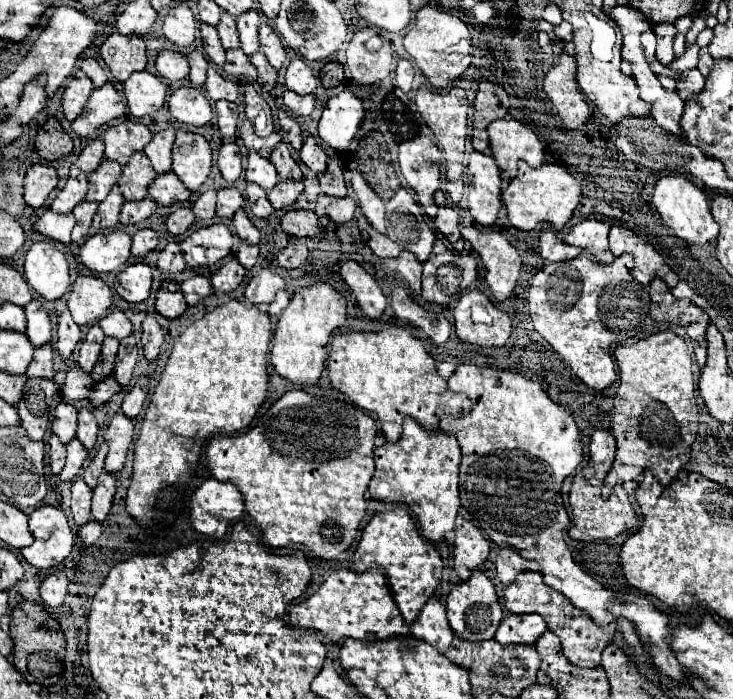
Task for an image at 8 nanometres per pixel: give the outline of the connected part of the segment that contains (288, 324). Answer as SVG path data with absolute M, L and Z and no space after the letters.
M317 282L307 288L299 288L285 312L277 320L271 364L277 374L291 382L315 384L323 372L323 364L329 356L331 334L347 320L347 302L341 292L331 288L327 282Z

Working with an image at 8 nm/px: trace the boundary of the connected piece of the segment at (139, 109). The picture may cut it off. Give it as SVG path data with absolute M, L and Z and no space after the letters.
M147 70L133 72L123 82L123 90L127 96L129 110L135 118L153 114L165 104L165 98L167 98L167 86L161 82L159 76Z

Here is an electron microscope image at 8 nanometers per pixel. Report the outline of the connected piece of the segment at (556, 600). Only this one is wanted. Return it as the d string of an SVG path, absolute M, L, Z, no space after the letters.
M529 570L521 572L515 578L515 582L505 588L505 606L513 614L539 612L547 620L549 630L561 638L563 652L565 652L567 660L577 668L597 668L601 662L603 648L613 640L613 634L617 630L615 622L611 622L607 626L597 626L585 612L575 608L561 592L549 588L543 582L541 572L529 572Z

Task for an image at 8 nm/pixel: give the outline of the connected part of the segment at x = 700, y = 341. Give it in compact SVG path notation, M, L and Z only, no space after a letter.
M653 280L649 284L651 296L651 318L655 322L673 322L687 328L691 342L695 344L695 352L705 350L705 328L709 324L709 316L689 300L677 300L669 286L663 280Z

